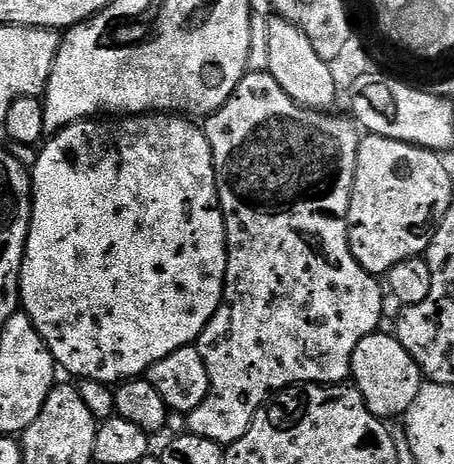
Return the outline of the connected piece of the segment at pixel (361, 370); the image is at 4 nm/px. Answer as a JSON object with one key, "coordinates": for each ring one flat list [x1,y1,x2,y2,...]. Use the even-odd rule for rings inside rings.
{"coordinates":[[383,332,366,335,358,348,354,348,350,378,362,396,366,408,375,418,381,420,396,417,399,419,407,414,422,385,420,369,410,352,406,352,406,348,402,348,400,341,391,333]]}

